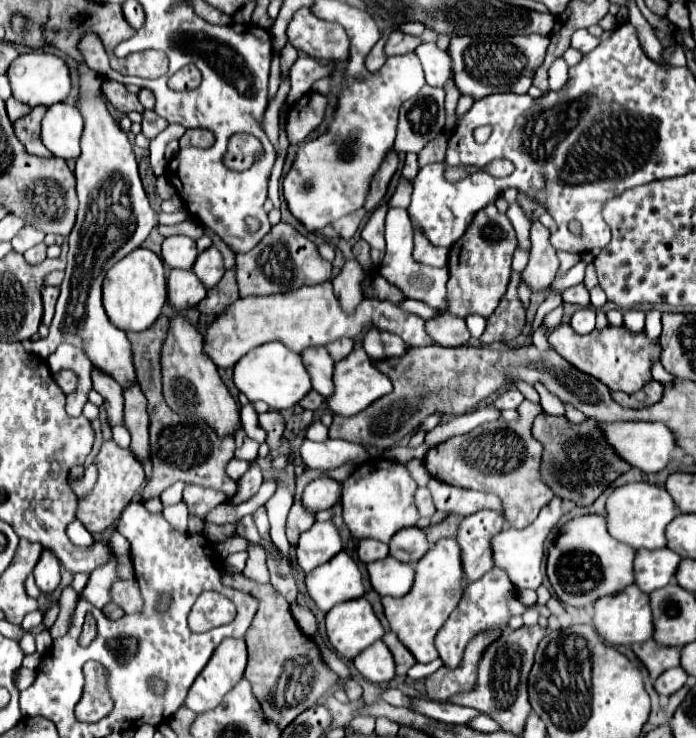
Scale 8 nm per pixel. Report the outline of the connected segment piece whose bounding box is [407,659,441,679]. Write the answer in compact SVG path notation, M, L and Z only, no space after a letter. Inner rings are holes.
M437 659L431 661L431 663L425 663L425 665L423 665L423 663L415 663L415 667L411 667L407 675L409 675L411 679L425 679L425 677L429 677L431 673L435 673L439 667L441 667L441 663L439 663Z

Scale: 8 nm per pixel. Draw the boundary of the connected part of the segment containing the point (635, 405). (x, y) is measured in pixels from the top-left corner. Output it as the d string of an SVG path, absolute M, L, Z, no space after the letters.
M649 381L641 391L629 395L629 393L623 393L623 391L613 391L611 397L623 405L623 407L629 407L629 409L641 409L641 407L649 407L653 403L657 403L663 395L663 383L659 381Z

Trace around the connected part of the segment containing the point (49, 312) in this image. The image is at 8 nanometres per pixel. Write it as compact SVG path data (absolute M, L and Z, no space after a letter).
M45 285L45 287L41 289L41 295L43 295L43 305L45 305L43 323L45 323L45 325L51 325L51 319L53 319L53 313L55 313L55 303L57 303L57 297L59 297L59 287L49 287L49 285Z

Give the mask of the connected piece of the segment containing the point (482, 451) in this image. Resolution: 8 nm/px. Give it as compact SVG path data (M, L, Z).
M523 401L519 411L521 419L515 423L507 423L503 419L483 423L469 433L455 435L445 443L429 449L423 465L433 479L447 485L499 495L509 525L523 529L537 519L539 511L551 501L553 491L539 477L543 445L539 445L539 441L535 441L535 437L531 435L531 423L535 415L541 413L541 405Z

